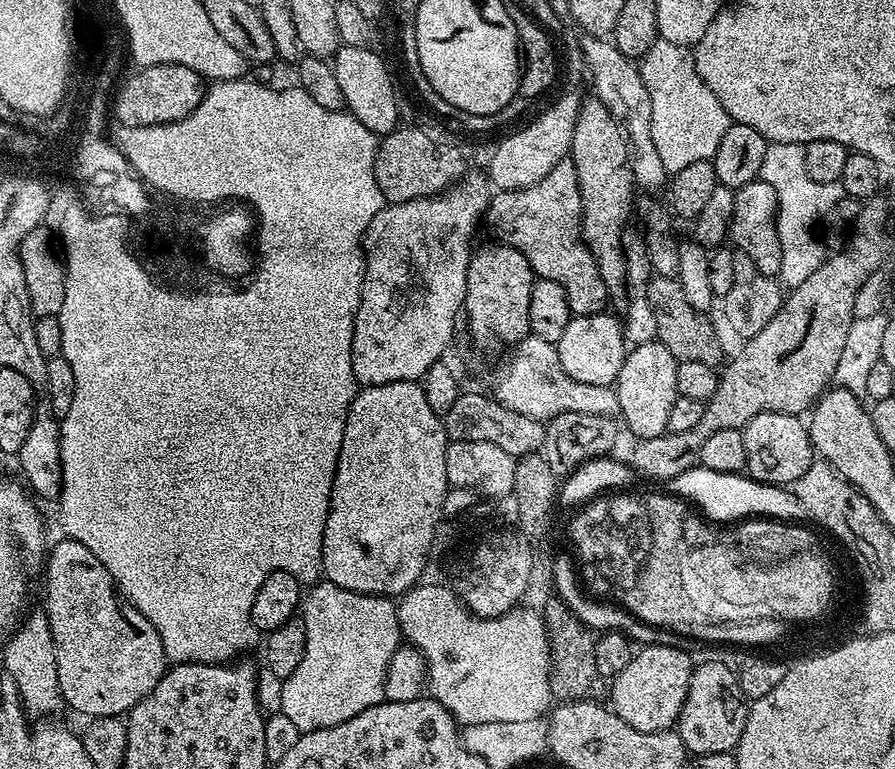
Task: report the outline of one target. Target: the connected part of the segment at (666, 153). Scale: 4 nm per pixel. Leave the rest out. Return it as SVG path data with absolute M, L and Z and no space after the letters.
M657 39L638 67L646 90L650 90L650 134L665 170L671 174L694 162L711 160L718 150L718 142L722 142L722 134L726 134L730 117L696 72L693 53L674 42Z

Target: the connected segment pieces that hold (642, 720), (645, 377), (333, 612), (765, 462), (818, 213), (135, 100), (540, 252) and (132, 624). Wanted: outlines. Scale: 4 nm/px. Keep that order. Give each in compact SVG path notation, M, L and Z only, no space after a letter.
M652 644L633 655L632 661L617 676L611 677L610 696L612 711L619 714L622 722L634 726L634 730L643 732L662 732L671 729L680 719L680 711L686 702L686 690L690 686L694 660L691 660L680 648L671 648L668 644Z
M657 339L627 349L614 387L620 407L619 419L624 420L625 426L636 435L637 441L658 438L668 431L670 410L678 395L677 363L674 354L670 354L670 350L666 350L666 346Z
M317 582L307 589L306 595L302 600L302 619L306 626L306 650L302 654L302 662L294 674L290 674L282 681L280 687L280 708L284 711L284 716L293 724L294 727L300 728L301 733L313 732L319 728L333 728L335 724L346 722L362 710L366 710L375 704L383 704L384 697L384 679L387 674L387 667L390 666L391 656L394 655L397 648L402 644L402 635L399 624L399 614L397 605L386 596L363 596L350 590L342 590L342 586L334 586L327 582Z
M781 412L758 414L743 428L746 442L747 475L759 483L791 486L812 465L814 449L812 438L808 435L807 423L800 416Z
M782 142L781 144L769 143L766 158L762 158L762 170L759 179L770 182L774 186L776 195L776 229L778 238L782 242L782 266L778 276L789 289L802 286L818 266L822 266L826 259L824 244L816 237L816 223L823 216L831 213L832 207L842 199L844 188L840 183L819 184L810 178L806 170L806 154L804 145Z
M155 64L149 68L140 68L122 84L114 96L114 120L124 130L149 128L155 124L169 124L186 118L200 105L206 91L204 77L177 64Z
M571 158L560 160L534 186L497 191L488 201L486 224L487 220L493 237L519 250L539 279L558 282L566 290L573 316L598 314L609 307L606 283L580 234L578 174Z
M60 538L56 545L51 545L46 556L46 576L48 572L48 605L46 611L50 630L56 647L58 658L58 686L65 705L68 704L84 718L93 716L123 717L158 682L166 671L166 657L162 638L158 638L158 630L150 626L150 622L127 598L120 594L116 583L102 565L86 561L86 553L82 542Z

